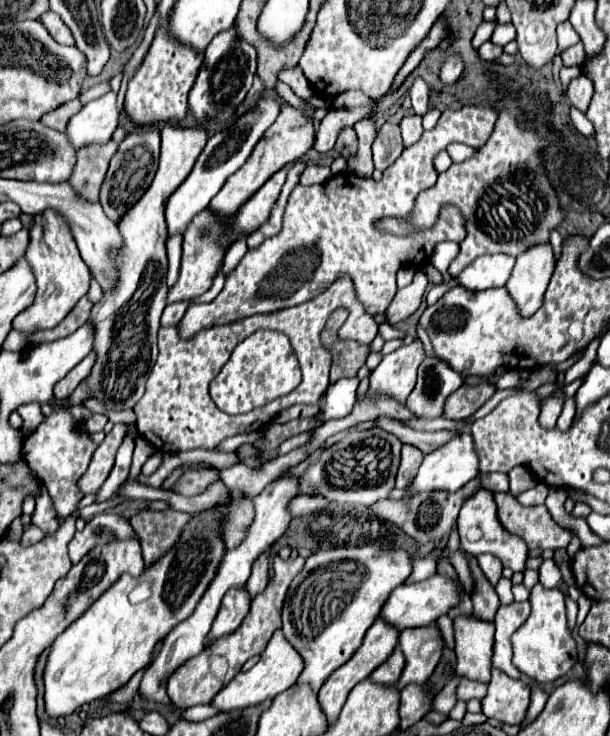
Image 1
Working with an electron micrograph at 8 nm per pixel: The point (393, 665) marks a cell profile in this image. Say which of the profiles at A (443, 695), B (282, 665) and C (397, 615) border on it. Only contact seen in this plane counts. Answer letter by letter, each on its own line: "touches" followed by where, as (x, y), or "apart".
A: apart
B: apart
C: apart

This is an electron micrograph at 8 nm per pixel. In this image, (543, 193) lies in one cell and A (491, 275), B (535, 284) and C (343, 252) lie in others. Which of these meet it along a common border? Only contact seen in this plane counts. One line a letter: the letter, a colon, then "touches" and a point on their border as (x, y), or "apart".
A: touches (484, 254)
B: touches (531, 245)
C: touches (424, 228)

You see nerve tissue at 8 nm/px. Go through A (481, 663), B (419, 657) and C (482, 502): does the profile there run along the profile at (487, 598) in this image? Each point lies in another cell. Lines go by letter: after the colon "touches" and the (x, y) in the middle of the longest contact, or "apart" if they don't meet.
A: touches (481, 618)
B: apart
C: touches (470, 554)

